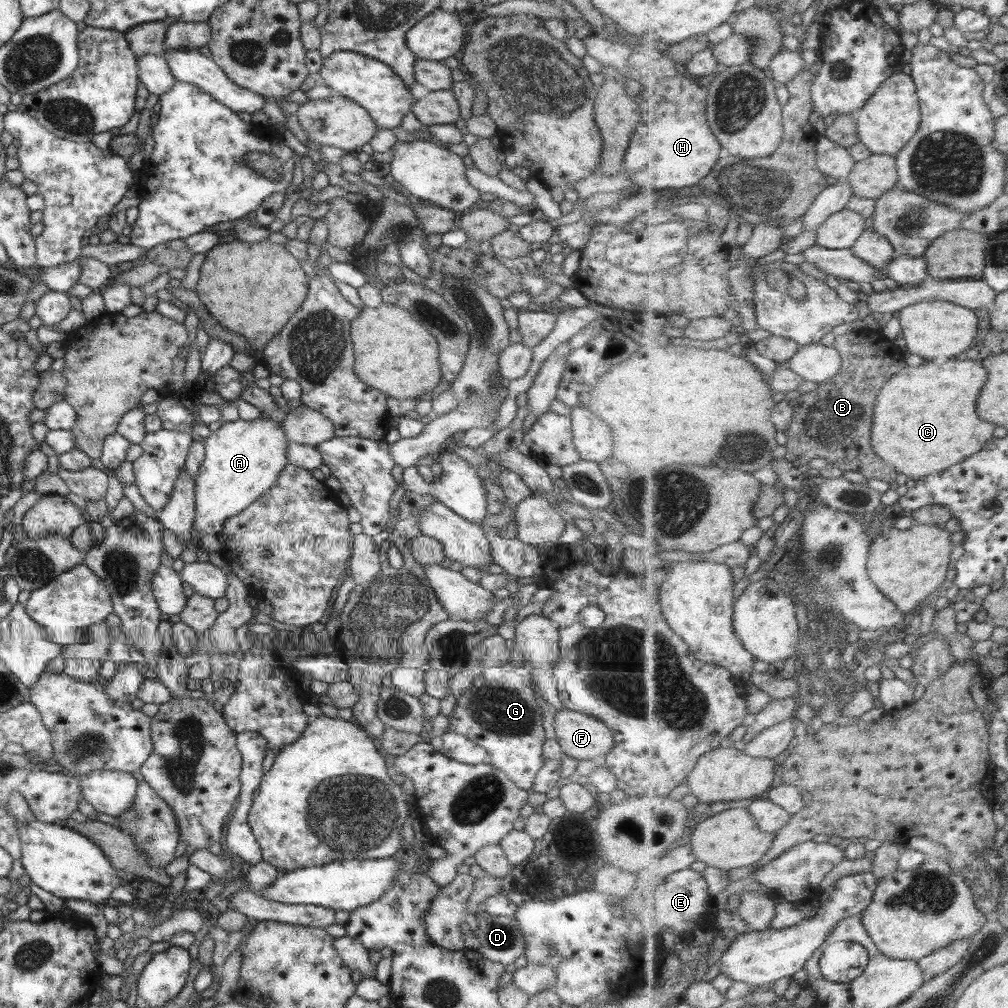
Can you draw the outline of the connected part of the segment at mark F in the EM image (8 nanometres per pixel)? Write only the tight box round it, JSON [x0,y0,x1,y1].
[553,708,613,762]

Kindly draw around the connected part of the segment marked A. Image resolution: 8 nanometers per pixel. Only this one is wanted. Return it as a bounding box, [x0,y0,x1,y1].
[192,418,287,550]

